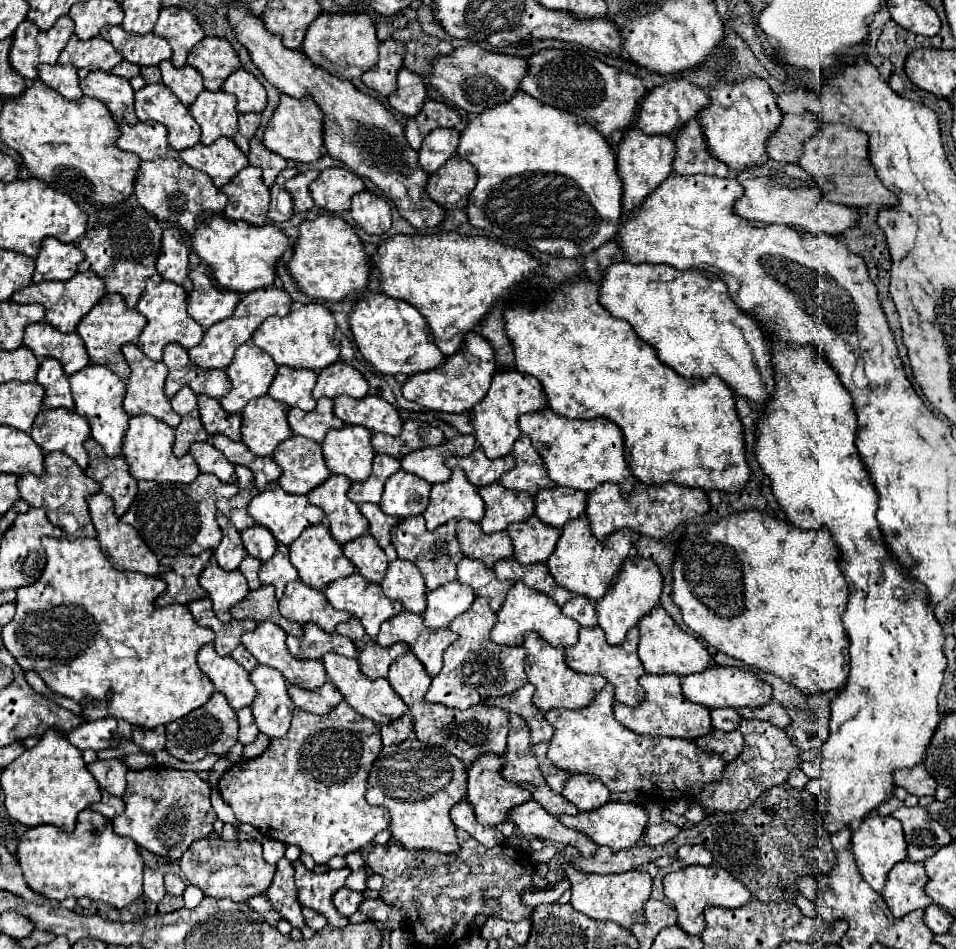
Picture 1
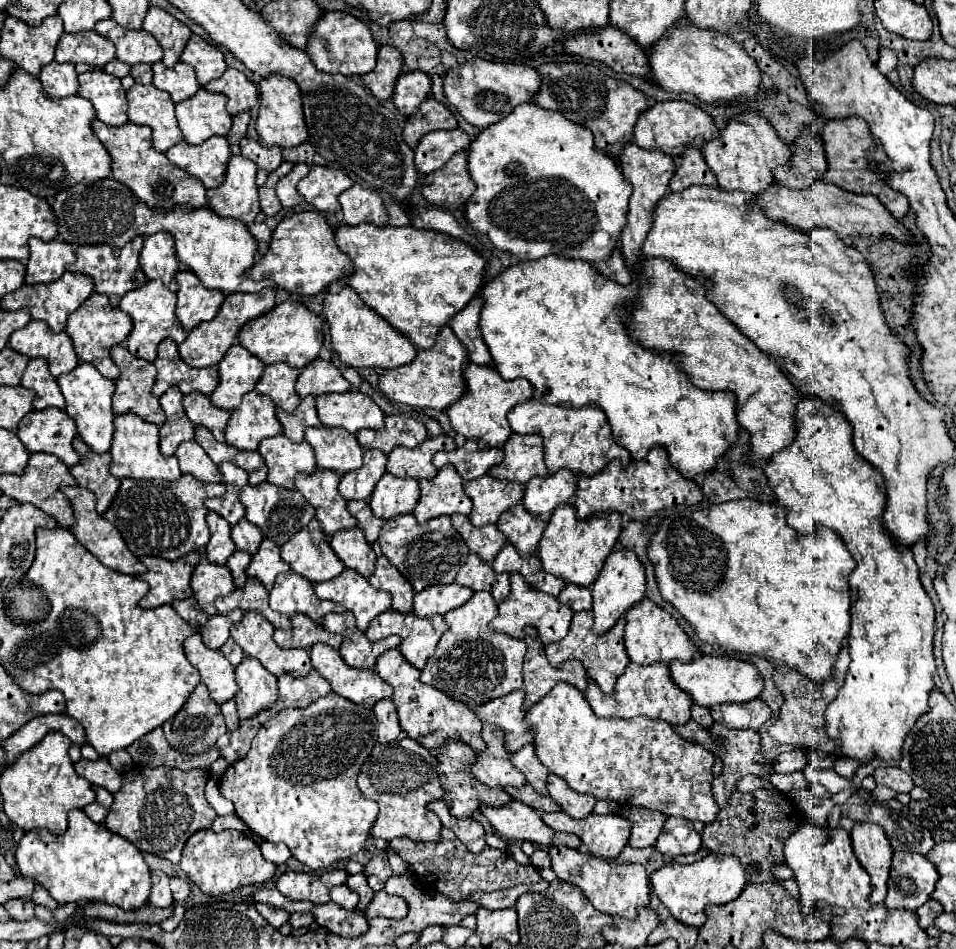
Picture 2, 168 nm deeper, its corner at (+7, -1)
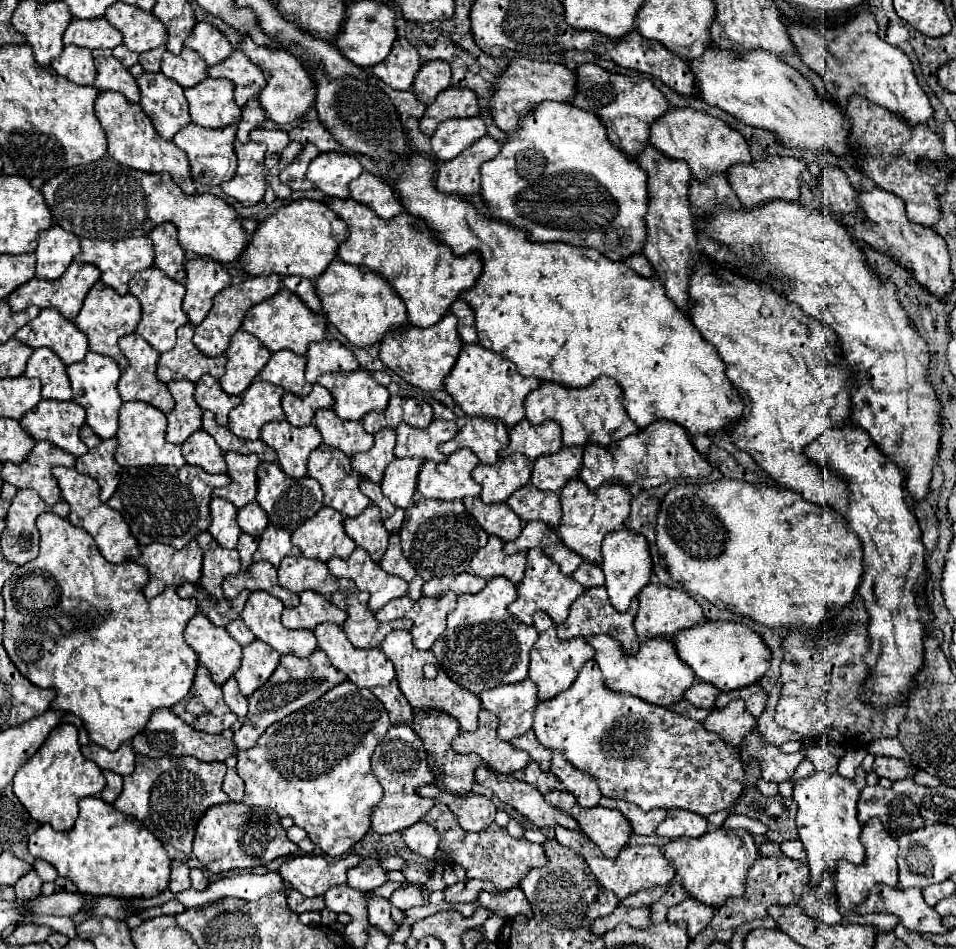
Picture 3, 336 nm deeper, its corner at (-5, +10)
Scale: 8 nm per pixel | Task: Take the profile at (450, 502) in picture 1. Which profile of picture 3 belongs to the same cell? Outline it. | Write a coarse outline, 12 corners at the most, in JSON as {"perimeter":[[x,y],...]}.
{"perimeter":[[471,450],[425,462],[417,490],[431,500],[479,496]]}

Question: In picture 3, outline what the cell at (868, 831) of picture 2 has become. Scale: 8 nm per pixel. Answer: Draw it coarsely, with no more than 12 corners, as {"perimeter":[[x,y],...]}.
{"perimeter":[[881,820],[863,826],[865,862],[841,862],[835,888],[849,923],[893,930],[889,913],[859,915],[875,884],[897,886],[897,840]]}

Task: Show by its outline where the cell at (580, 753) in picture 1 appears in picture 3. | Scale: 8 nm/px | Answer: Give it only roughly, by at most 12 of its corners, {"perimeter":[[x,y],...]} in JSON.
{"perimeter":[[595,660],[533,730],[645,812],[731,808],[735,748]]}

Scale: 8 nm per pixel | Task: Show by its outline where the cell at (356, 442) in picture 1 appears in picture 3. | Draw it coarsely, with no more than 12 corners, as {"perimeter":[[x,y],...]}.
{"perimeter":[[331,408],[313,424],[327,446],[349,458],[367,452],[373,436],[361,422],[341,420]]}

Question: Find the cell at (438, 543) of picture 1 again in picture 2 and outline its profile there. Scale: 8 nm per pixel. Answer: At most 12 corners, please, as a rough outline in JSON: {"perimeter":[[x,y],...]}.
{"perimeter":[[449,515],[385,521],[383,555],[415,591],[453,583],[469,547]]}

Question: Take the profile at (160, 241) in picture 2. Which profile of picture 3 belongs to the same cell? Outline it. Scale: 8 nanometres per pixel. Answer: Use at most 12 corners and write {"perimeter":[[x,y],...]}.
{"perimeter":[[171,222],[159,224],[149,238],[155,268],[185,282],[185,252]]}

